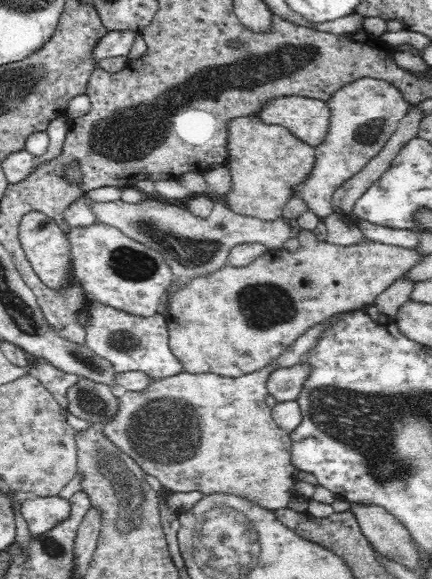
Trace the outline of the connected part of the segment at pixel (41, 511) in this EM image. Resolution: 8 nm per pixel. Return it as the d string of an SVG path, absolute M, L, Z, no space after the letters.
M24 496L21 513L28 524L30 536L36 538L70 517L70 502L60 496Z

